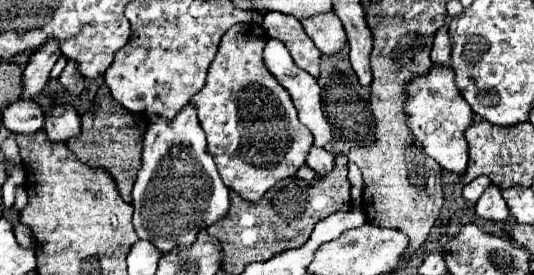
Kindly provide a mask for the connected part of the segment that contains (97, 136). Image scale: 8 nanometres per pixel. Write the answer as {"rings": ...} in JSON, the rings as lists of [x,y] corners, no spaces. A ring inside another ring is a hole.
{"rings":[[[100,87],[94,107],[82,115],[82,133],[76,139],[70,139],[72,153],[92,169],[104,169],[112,175],[120,197],[126,203],[132,203],[130,189],[134,185],[134,177],[142,165],[142,137],[148,127],[148,121],[142,113],[130,113],[120,103],[116,103],[108,93],[108,87]]]}

